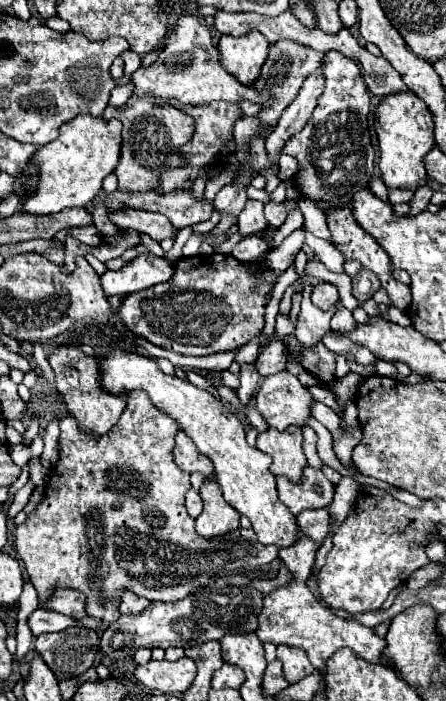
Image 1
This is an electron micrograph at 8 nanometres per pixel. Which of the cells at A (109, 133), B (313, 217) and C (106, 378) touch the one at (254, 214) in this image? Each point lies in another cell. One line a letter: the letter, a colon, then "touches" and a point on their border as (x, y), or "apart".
A: apart
B: apart
C: apart

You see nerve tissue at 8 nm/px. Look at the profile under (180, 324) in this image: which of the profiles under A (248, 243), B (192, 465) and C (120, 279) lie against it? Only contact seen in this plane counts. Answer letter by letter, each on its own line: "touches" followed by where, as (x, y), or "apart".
A: touches (240, 260)
B: apart
C: touches (157, 283)

